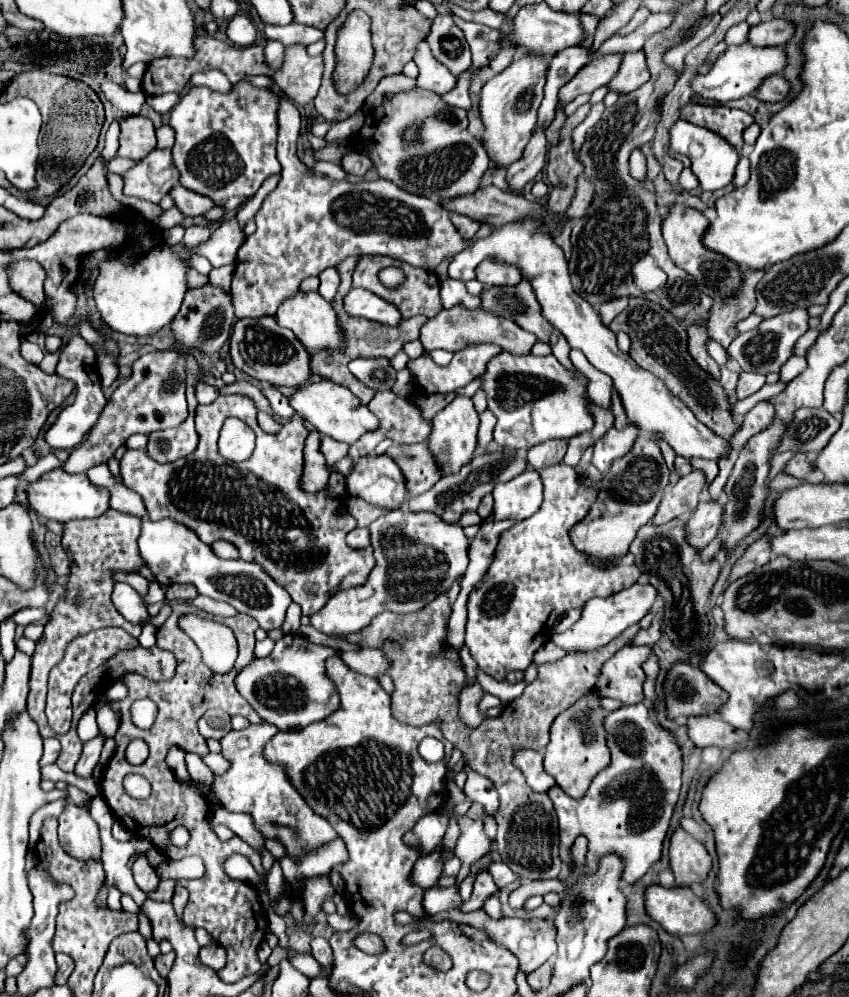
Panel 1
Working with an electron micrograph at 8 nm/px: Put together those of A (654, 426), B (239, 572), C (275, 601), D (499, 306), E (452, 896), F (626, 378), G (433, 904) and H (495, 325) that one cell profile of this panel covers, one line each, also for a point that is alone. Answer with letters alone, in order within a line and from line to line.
A F
B C
D
E G
H

